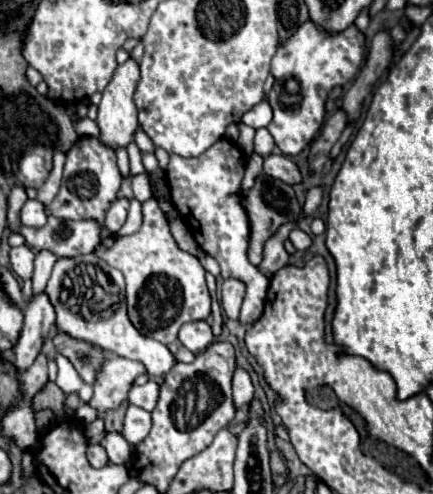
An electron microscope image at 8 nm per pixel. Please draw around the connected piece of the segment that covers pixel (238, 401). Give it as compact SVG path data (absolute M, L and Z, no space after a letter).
M237 368L235 370L235 376L233 376L233 400L235 400L235 406L245 406L249 404L249 400L253 398L253 382L251 382L251 376L245 368Z

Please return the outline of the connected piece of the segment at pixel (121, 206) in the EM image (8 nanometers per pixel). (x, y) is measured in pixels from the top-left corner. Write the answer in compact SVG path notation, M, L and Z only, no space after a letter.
M115 200L111 204L111 208L107 210L107 216L105 216L105 222L103 222L107 232L117 234L121 230L121 226L125 224L125 218L127 218L127 208L129 208L127 200Z

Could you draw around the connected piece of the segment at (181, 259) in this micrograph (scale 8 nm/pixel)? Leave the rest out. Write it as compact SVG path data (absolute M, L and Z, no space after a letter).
M151 198L143 204L143 226L139 232L131 236L119 236L117 242L107 250L97 246L95 254L99 254L109 266L123 272L127 282L129 318L141 334L155 338L161 344L171 344L177 340L181 324L205 320L211 314L205 268L195 256L179 250L157 200Z

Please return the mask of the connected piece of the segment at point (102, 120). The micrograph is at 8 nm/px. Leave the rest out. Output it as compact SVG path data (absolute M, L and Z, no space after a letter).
M129 58L125 64L117 66L117 72L113 74L113 80L107 84L103 90L103 98L99 104L99 116L97 116L97 126L99 126L99 142L109 146L109 148L127 148L133 142L135 130L139 126L137 122L137 106L135 106L135 90L139 84L139 66L133 58Z

